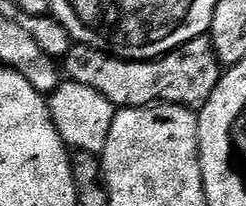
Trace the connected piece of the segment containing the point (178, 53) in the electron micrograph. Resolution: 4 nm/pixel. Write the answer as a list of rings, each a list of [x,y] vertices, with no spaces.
[[[208,36],[190,40],[179,50],[172,50],[160,58],[143,60],[114,58],[107,50],[74,44],[62,60],[62,70],[67,81],[86,84],[86,88],[102,92],[102,96],[117,108],[153,104],[200,108],[214,92],[222,73],[214,44]]]

